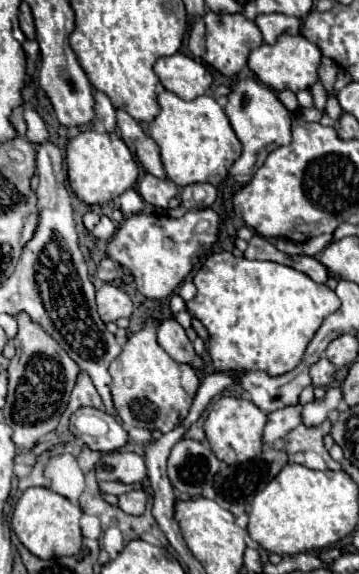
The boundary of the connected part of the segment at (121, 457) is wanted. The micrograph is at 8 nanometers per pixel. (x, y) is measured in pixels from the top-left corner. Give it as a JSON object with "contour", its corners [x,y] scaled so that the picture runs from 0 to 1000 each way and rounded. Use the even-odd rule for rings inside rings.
{"contour":[[[376,787],[287,791],[265,812],[270,836],[320,836],[343,843],[382,843],[409,829],[404,805]]]}

